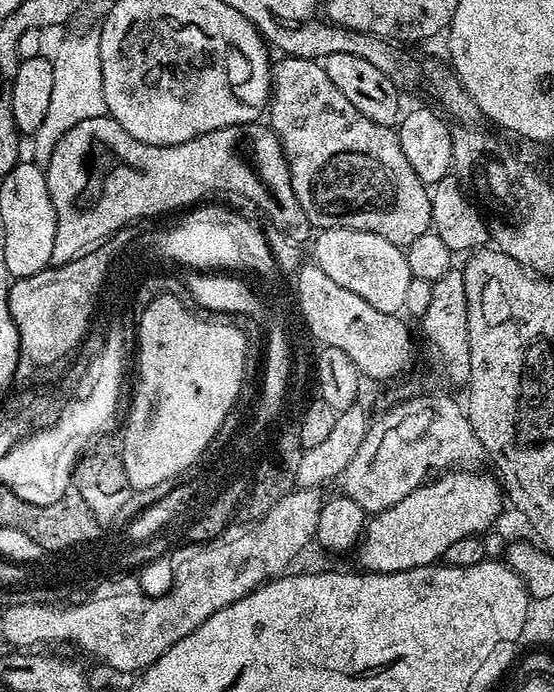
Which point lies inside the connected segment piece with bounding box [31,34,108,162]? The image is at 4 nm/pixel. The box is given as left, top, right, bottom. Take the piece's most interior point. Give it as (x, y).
(78, 94)

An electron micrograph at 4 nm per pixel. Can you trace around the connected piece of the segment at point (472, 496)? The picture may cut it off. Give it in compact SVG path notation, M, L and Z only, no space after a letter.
M445 471L436 481L425 483L406 494L398 506L390 506L385 512L375 513L367 521L358 548L359 567L363 571L399 573L437 563L443 557L446 546L458 542L458 538L484 534L499 518L500 507L506 504L506 500L497 477L456 471Z

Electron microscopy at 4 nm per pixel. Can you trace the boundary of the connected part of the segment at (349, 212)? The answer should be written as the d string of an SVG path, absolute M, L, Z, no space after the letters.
M288 56L273 67L272 95L266 109L266 120L280 140L292 189L313 229L366 230L378 234L378 238L386 238L386 242L406 246L414 242L414 238L422 238L422 234L433 227L428 188L418 174L414 174L410 162L406 162L397 129L370 122L370 118L354 110L346 94L330 82L330 74L326 74L320 60Z

